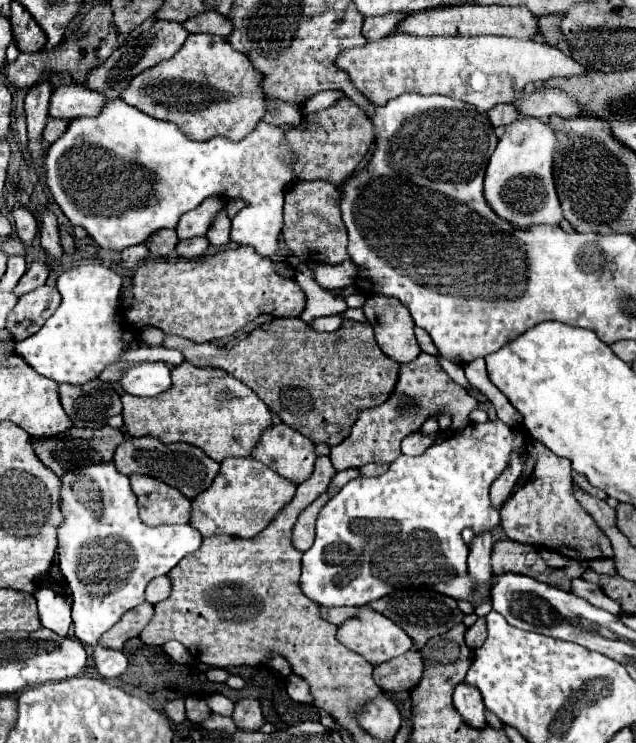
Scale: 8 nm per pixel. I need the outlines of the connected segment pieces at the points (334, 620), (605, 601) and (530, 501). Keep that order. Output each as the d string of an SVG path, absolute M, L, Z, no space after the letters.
M325 606L321 608L321 616L335 626L341 626L349 618L355 618L357 614L359 614L359 608L325 608Z
M575 578L575 580L571 580L571 588L573 588L573 590L571 590L573 594L585 598L587 602L595 604L597 608L603 608L603 610L607 610L607 612L611 612L611 614L619 614L619 604L617 604L615 600L609 600L609 598L603 594L603 590L599 590L597 584L587 582L587 580L583 580L583 578Z
M535 440L529 442L527 452L535 456L537 464L533 476L527 478L527 482L517 492L513 492L513 496L501 508L501 528L505 536L521 544L543 546L565 558L579 562L611 558L609 538L599 530L599 526L575 498L571 462L567 458L555 456L553 452L549 452L549 448L537 444Z

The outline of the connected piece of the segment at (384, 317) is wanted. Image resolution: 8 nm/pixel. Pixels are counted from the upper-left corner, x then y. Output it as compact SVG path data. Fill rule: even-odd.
M369 296L367 304L371 302L371 310L363 308L367 316L375 314L375 318L367 318L367 322L375 330L375 340L379 348L395 362L405 364L413 362L421 348L413 334L413 320L409 316L409 310L403 304L397 304L395 300L385 300L383 296ZM377 302L377 306L373 306Z

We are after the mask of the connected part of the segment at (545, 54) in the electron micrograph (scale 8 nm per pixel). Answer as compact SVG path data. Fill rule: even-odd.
M389 34L359 48L343 50L335 66L349 74L353 86L375 106L387 104L405 92L443 94L473 104L487 112L495 104L507 104L523 92L527 84L541 84L555 76L575 76L585 72L581 64L553 46L511 36L411 36Z

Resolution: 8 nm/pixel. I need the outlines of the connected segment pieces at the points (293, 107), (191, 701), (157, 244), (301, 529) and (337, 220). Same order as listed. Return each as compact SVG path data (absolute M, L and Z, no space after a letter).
M267 98L265 106L267 106L265 116L263 116L265 122L269 122L273 126L281 126L281 128L293 128L293 126L301 124L303 108L299 104Z
M189 696L189 698L185 700L185 706L187 706L187 718L189 718L191 722L197 722L197 724L211 714L209 706L207 706L205 700L201 700L201 698Z
M161 230L161 232L155 232L153 236L149 236L147 246L149 246L149 252L153 258L167 258L173 254L177 242L179 242L179 238L177 238L175 230Z
M315 500L297 518L295 528L293 528L293 546L295 548L309 548L313 544L313 538L315 538L315 520L317 520L317 514L319 514L319 510L321 510L321 506L325 502L327 500Z
M297 180L285 192L285 226L283 242L295 258L307 264L339 264L349 258L347 254L347 230L339 212L341 192L337 186L317 180Z

